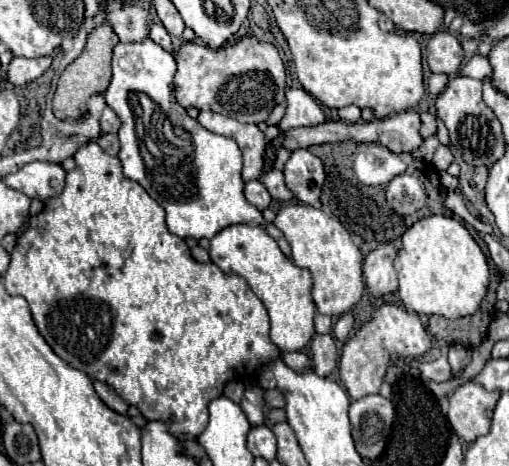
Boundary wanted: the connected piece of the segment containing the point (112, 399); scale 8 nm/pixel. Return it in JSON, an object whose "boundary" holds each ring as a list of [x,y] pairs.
{"boundary":[[[94,381],[94,389],[96,389],[98,397],[102,399],[102,403],[104,403],[106,407],[110,407],[110,409],[112,409],[112,411],[116,411],[116,413],[126,415],[128,405],[126,405],[124,401],[120,401],[120,395],[118,395],[112,387],[108,387],[108,385],[100,383],[100,381]]]}

